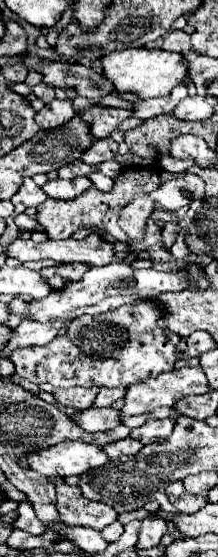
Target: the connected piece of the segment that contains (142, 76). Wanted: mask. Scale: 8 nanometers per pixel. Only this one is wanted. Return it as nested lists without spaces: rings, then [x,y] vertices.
[[[136,48],[136,50],[112,52],[102,58],[102,68],[106,78],[114,84],[118,92],[132,92],[140,98],[168,96],[172,88],[182,84],[182,80],[186,78],[186,60],[178,52],[166,52],[166,50]]]

